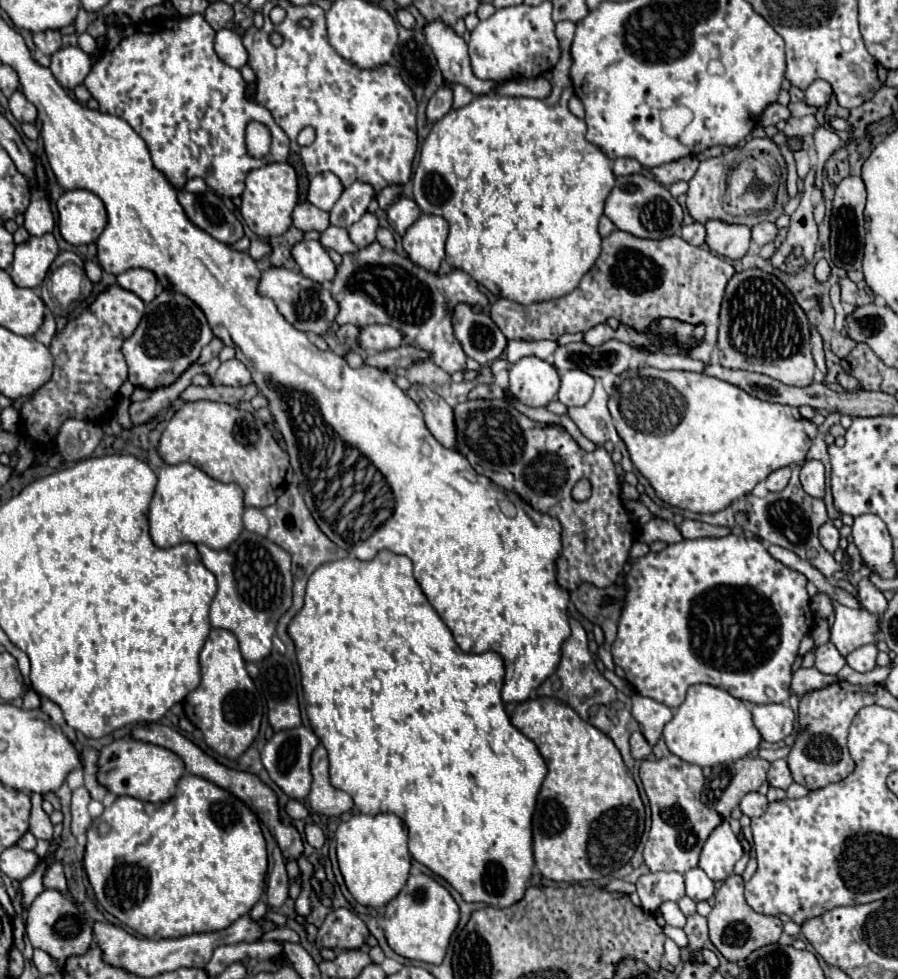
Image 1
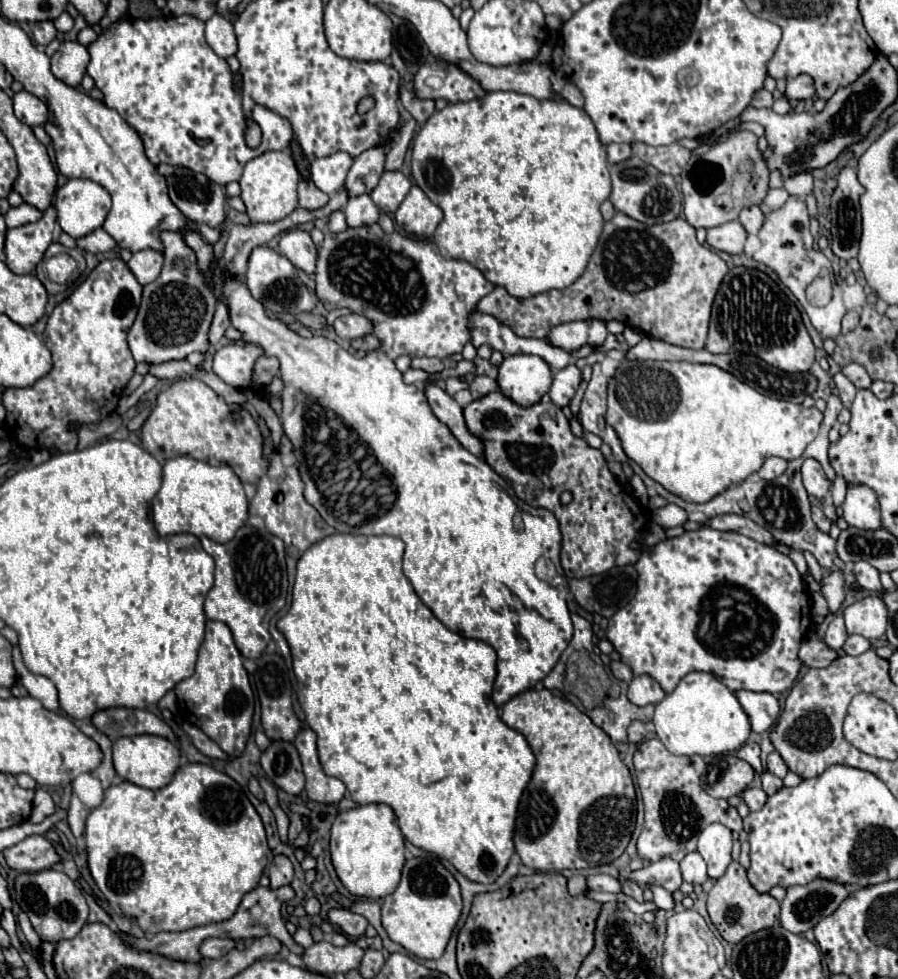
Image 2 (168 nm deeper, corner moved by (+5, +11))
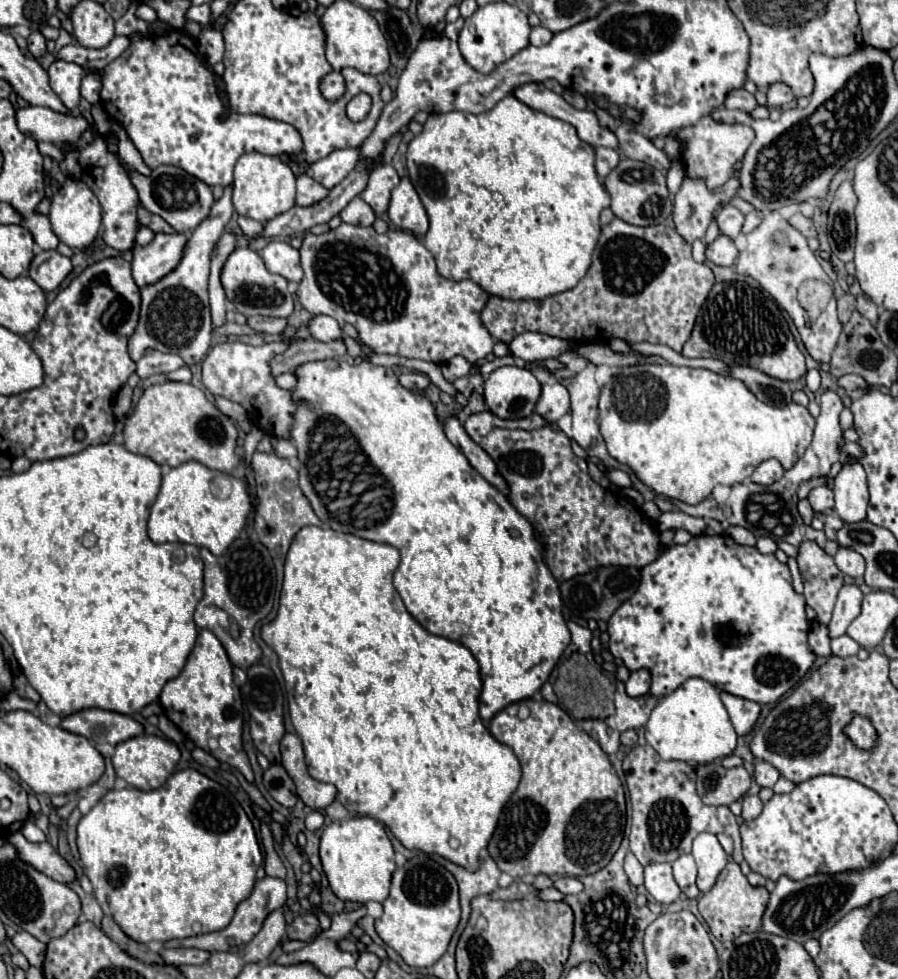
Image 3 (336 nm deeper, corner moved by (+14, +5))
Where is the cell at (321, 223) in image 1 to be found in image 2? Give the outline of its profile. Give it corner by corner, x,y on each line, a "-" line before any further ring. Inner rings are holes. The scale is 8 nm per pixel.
303,179
299,183
299,205
303,209
319,209
327,203
329,195
319,191
311,179

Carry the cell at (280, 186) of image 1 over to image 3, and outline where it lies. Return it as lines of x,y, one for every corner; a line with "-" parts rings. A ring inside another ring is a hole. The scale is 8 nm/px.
246,153
238,159
234,169
234,183
232,183
232,203
234,209
250,219
266,223
276,215
294,207
296,195
296,177
292,169
282,163
278,157
262,155
262,153

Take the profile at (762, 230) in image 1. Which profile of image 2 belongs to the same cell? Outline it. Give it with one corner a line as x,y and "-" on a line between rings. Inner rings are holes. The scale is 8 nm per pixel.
753,205
753,207
747,207
747,209
743,209
741,213
739,213
739,223
745,227
745,231
747,233
757,233
759,231
759,227
763,225
763,219
765,219
765,215
761,213
761,209
757,207
757,205

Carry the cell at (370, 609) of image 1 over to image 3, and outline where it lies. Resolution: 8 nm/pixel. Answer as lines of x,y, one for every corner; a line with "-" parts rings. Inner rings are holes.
304,527
292,541
284,563
284,583
280,593
280,607
274,621
262,627
262,639
278,655
280,669
286,681
286,691
294,697
290,703
290,719
296,727
296,735
302,739
308,773
324,783
332,783
338,789
336,799
350,811
358,815
368,815
384,823
392,835
406,847
422,851
428,855
440,855
466,871
478,871
482,859
480,851
486,849
490,837
498,825
502,805
510,799
520,781
520,761
508,745
502,745
486,729
478,713
478,697
482,691
480,667
474,655
460,643
446,637
428,633
404,607
398,591
392,585
392,575
400,563
398,549
386,543
366,541
348,533
332,531
330,527

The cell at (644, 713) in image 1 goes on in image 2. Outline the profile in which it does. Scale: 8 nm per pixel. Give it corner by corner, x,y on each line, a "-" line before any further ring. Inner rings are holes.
639,675
629,683
629,699
635,705
659,703
665,697
665,691
651,675

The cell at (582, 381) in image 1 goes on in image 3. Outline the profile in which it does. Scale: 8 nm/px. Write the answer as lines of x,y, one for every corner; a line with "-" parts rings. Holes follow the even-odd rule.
558,381
552,385
542,385
542,395
536,403
536,411
550,423
558,421
562,415
570,411
568,389

